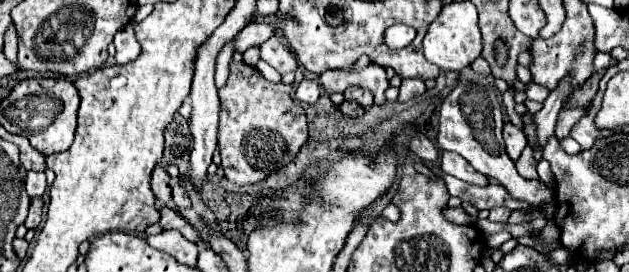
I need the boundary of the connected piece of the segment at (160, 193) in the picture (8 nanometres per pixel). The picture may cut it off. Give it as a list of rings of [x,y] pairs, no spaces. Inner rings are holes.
[[[157,164],[151,174],[151,190],[153,190],[159,206],[165,206],[171,200],[171,178],[161,164]]]

